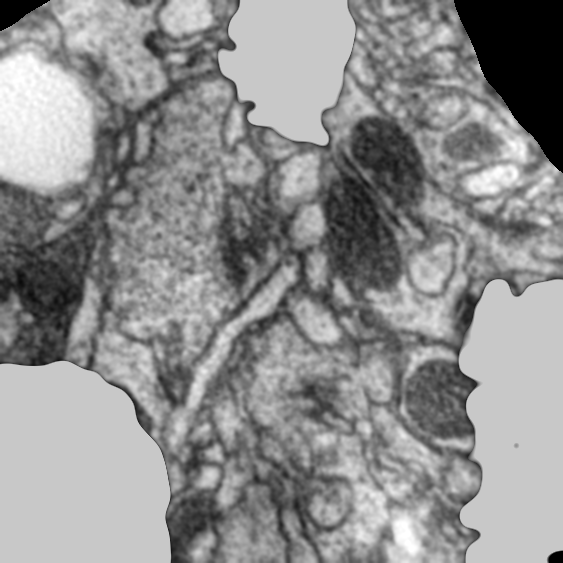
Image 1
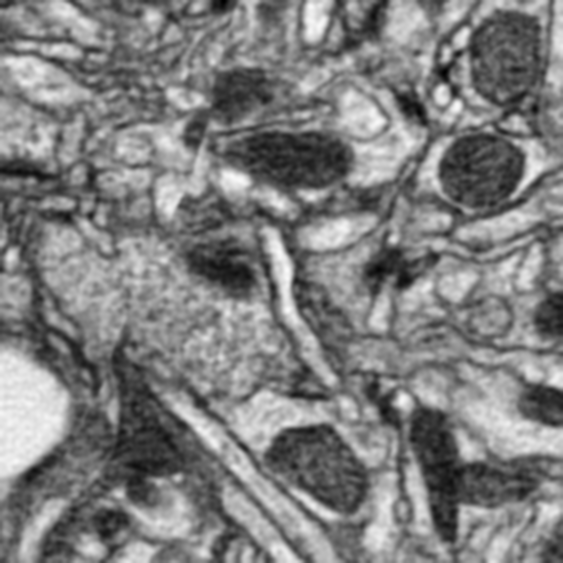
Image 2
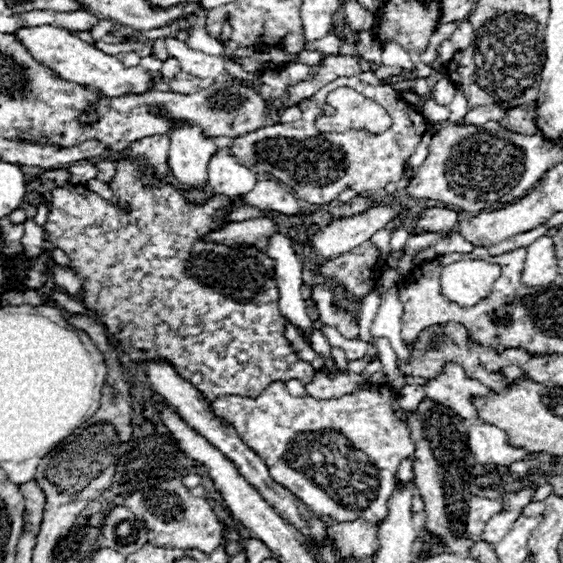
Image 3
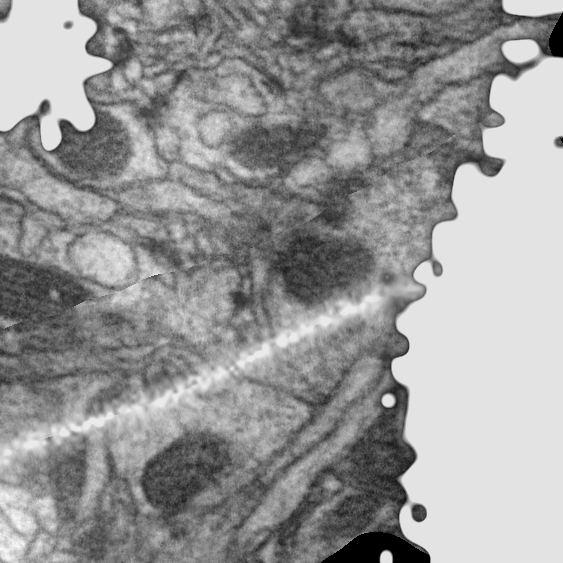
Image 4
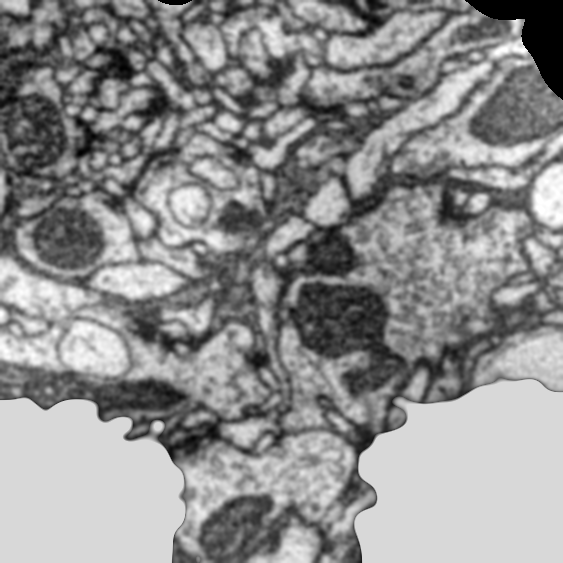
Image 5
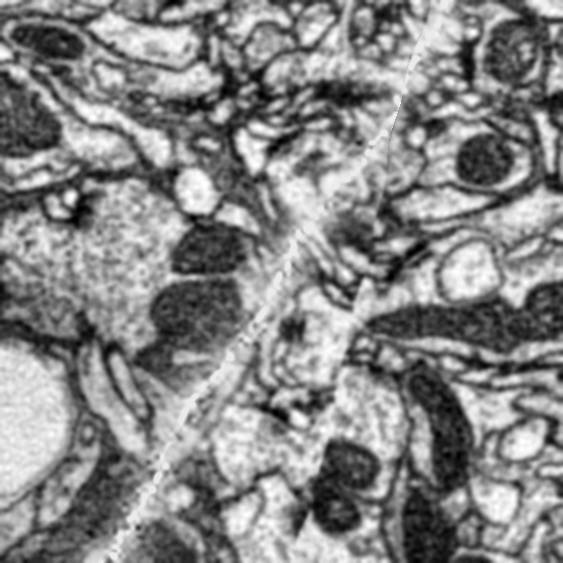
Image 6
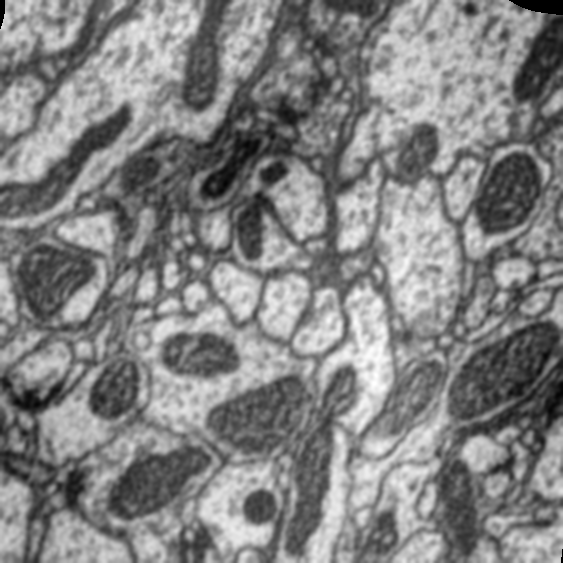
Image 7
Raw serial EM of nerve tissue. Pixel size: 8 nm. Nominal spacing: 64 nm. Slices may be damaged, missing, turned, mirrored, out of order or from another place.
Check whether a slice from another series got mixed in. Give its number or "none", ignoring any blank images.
7

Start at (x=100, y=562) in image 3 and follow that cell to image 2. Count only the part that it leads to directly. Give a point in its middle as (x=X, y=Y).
(x=86, y=547)

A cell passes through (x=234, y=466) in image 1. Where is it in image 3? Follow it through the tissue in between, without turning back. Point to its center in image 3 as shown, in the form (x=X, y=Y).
(x=453, y=388)

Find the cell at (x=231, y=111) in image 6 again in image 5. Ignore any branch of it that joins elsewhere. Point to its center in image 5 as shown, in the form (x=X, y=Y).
(x=270, y=158)

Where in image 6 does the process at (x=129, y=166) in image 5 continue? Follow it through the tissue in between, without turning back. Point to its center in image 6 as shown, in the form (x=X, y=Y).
(x=471, y=99)

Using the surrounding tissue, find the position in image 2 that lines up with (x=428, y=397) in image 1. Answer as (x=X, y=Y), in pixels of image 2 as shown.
(x=470, y=183)

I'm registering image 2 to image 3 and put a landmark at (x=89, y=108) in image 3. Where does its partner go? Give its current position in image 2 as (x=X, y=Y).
(x=73, y=137)

